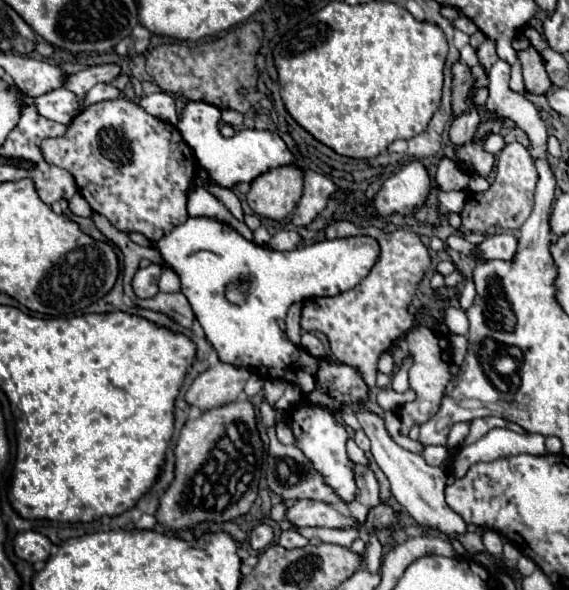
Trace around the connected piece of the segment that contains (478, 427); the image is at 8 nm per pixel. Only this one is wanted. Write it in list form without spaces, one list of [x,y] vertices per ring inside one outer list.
[[[489,416],[489,418],[477,418],[477,420],[473,420],[471,422],[471,432],[467,434],[467,438],[457,446],[457,448],[463,448],[465,444],[473,444],[473,442],[477,442],[483,434],[487,434],[491,428],[499,428],[499,426],[507,426],[507,428],[513,428],[515,432],[525,432],[521,426],[517,426],[517,424],[511,424],[511,422],[507,422],[505,418],[495,418],[495,416]]]

